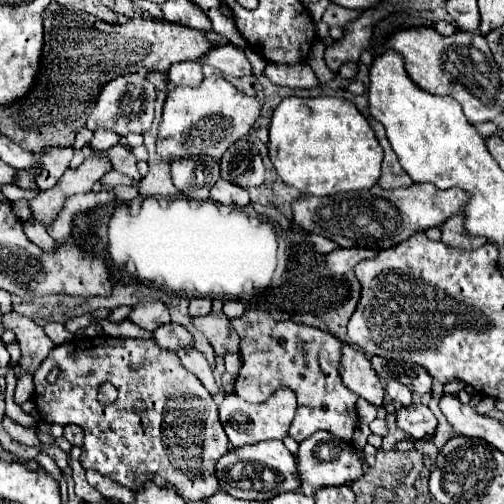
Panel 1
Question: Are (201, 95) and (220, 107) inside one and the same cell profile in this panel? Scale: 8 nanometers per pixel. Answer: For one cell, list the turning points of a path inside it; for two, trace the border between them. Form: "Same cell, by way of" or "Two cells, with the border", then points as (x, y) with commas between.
Same cell, by way of (211, 102)

